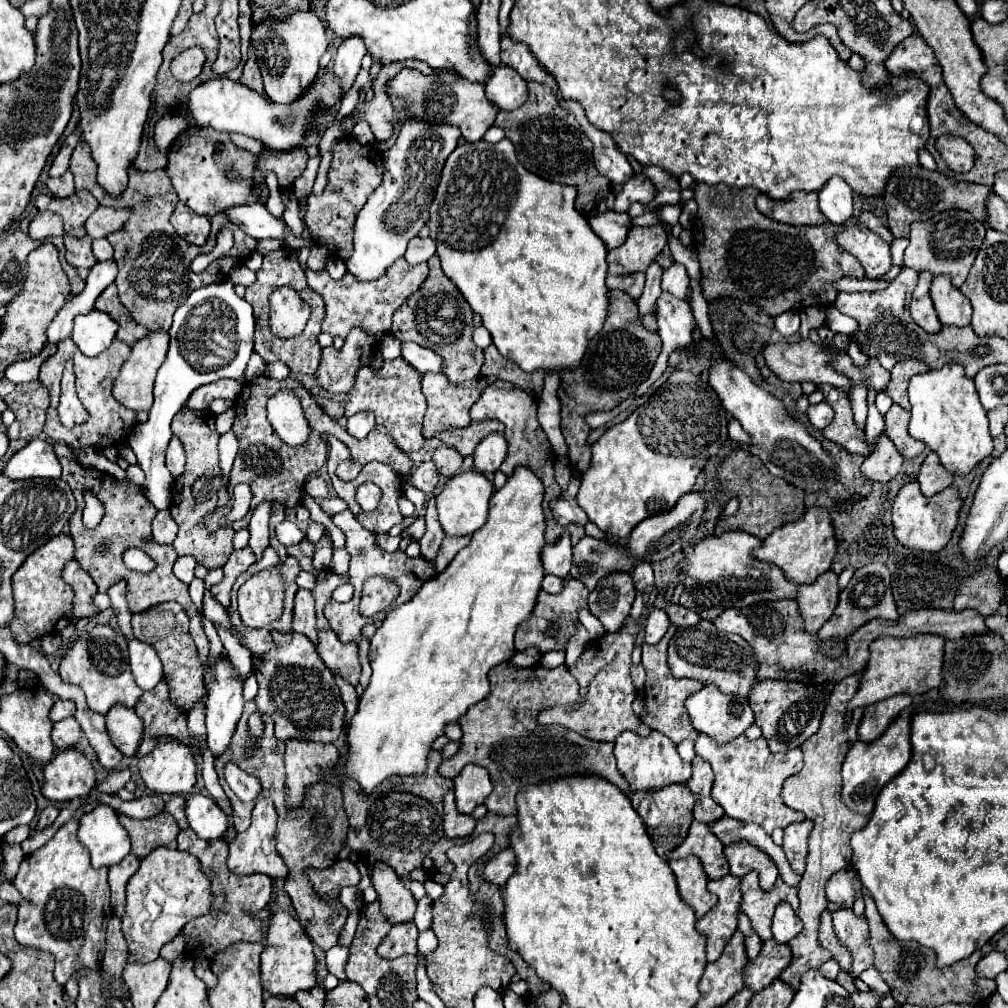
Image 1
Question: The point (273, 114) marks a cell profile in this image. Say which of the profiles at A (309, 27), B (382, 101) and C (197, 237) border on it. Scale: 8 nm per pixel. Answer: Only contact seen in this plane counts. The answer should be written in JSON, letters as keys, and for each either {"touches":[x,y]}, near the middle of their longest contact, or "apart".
{"A":{"touches":[292,101]},"B":"apart","C":"apart"}

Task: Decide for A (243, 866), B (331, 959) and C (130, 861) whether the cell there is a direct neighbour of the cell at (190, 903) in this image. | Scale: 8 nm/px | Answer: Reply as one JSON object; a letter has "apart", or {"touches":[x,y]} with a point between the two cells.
{"A":"apart","B":"apart","C":{"touches":[125,888]}}

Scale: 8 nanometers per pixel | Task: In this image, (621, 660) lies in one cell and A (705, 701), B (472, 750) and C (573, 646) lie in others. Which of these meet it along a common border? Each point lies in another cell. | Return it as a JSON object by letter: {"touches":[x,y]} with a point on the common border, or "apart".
{"A":"apart","B":{"touches":[569,705]},"C":{"touches":[579,654]}}

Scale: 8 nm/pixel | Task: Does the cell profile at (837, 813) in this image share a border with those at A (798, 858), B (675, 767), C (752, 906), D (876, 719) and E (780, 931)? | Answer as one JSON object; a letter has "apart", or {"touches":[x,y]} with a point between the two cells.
{"A":{"touches":[807,843]},"B":"apart","C":{"touches":[798,898]},"D":{"touches":[858,723]},"E":{"touches":[801,928]}}

